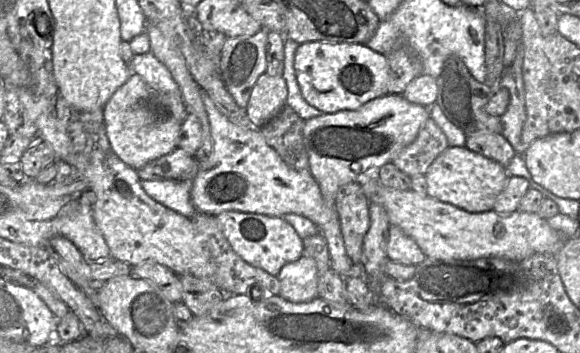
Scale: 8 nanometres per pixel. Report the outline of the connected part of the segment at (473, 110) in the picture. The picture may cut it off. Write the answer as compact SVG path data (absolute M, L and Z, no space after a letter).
M451 55L444 61L442 71L437 78L437 88L436 103L449 121L460 128L466 137L483 133L501 134L500 116L490 115L485 111L485 105L495 91L487 84L477 82L461 58Z

